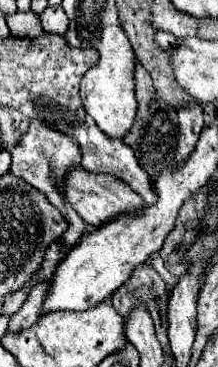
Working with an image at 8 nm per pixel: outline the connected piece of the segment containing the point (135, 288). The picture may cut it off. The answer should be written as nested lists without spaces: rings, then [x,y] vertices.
[[[140,264],[136,266],[136,270],[130,274],[128,282],[124,282],[124,286],[120,286],[120,290],[116,290],[116,294],[112,294],[112,306],[118,314],[122,314],[124,318],[130,314],[130,310],[138,304],[146,304],[148,312],[152,314],[154,320],[154,328],[156,328],[156,336],[160,340],[160,344],[164,344],[168,348],[168,290],[164,280],[158,276],[158,272],[150,266],[150,264]]]

